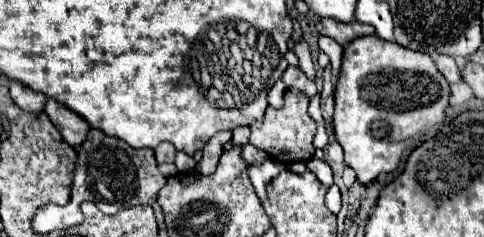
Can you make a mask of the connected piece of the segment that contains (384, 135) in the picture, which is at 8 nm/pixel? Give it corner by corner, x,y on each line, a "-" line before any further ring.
377,36
355,38
343,52
343,66
335,90
335,138
345,150
345,164
357,172
361,184
371,184
379,174
395,172
403,154
409,150
407,142
421,140
429,130
445,124
445,108
449,106
449,82
437,70
435,62
427,54
403,50
395,42
383,42

